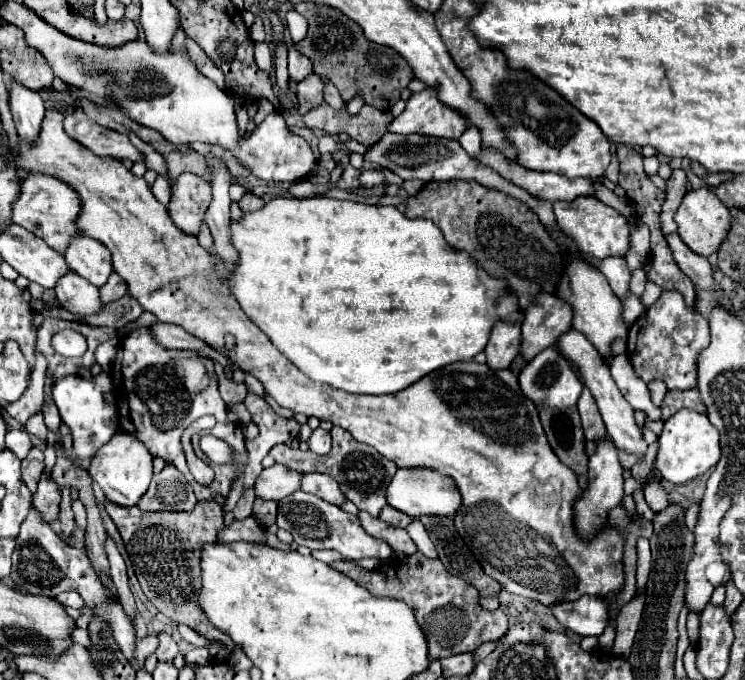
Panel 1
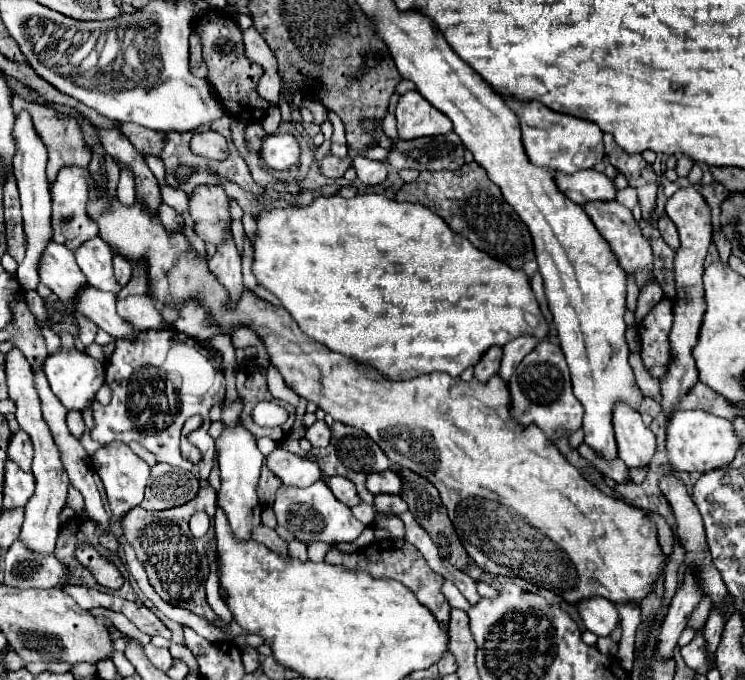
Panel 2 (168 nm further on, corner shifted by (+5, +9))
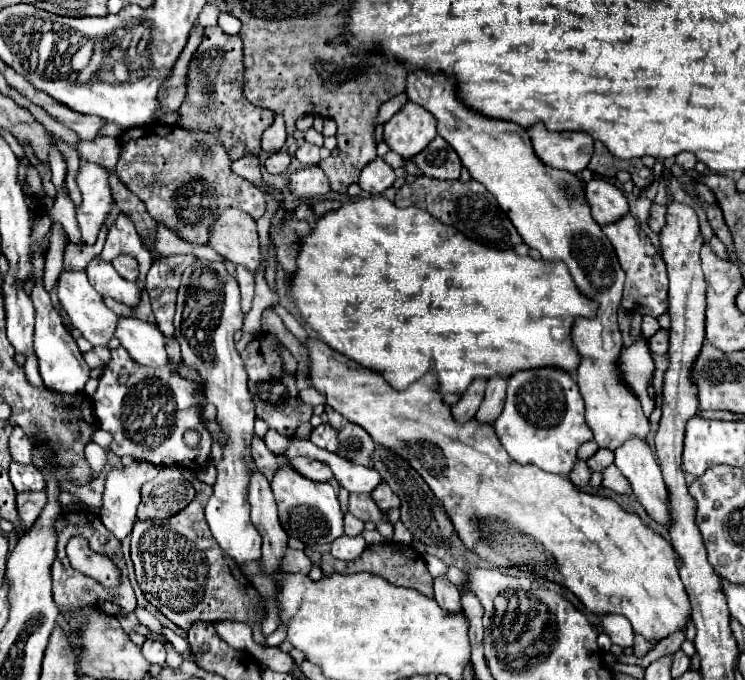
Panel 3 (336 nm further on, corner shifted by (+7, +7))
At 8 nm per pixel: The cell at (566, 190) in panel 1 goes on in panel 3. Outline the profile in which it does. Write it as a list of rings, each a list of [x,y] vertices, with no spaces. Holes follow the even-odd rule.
[[[590,180],[584,184],[584,196],[592,210],[592,218],[604,226],[628,214],[626,196],[606,180]]]

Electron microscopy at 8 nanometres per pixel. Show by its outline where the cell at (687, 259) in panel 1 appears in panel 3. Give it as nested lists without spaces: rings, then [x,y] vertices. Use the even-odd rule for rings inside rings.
[[[652,204],[652,210],[650,210],[650,228],[654,232],[660,232],[664,224],[666,224],[666,206]]]

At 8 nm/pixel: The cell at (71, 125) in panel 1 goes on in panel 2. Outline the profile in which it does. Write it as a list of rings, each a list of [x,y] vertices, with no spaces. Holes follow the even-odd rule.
[[[12,96],[12,110],[14,110],[14,116],[18,116],[18,112],[26,110],[30,114],[30,118],[32,118],[32,124],[34,124],[38,136],[46,144],[46,150],[48,150],[48,166],[46,166],[48,184],[50,184],[50,180],[54,180],[54,176],[58,176],[58,170],[64,168],[64,166],[82,166],[82,168],[88,166],[88,162],[92,158],[92,152],[84,144],[84,136],[82,136],[82,130],[80,130],[76,118],[58,116],[58,112],[54,108],[28,102],[28,100],[20,98],[20,96]]]

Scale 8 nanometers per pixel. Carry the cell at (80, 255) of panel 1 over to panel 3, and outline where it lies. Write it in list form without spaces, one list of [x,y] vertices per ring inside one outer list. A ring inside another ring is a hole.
[[[94,256],[88,266],[86,274],[94,290],[102,296],[110,296],[122,304],[136,306],[140,302],[140,290],[136,284],[124,280],[112,266],[112,262],[102,260],[100,256]]]

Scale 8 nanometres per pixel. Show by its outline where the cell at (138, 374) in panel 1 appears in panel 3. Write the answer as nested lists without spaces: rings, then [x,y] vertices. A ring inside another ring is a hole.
[[[118,346],[112,350],[112,360],[106,364],[96,394],[92,396],[94,402],[94,416],[98,416],[98,424],[102,430],[112,434],[110,450],[116,456],[134,456],[136,460],[144,460],[162,468],[180,466],[192,468],[192,472],[204,470],[210,460],[210,444],[212,438],[208,428],[200,420],[200,408],[204,402],[204,384],[196,378],[196,374],[182,366],[174,370],[172,364],[168,366],[142,366],[130,358],[130,354]],[[122,370],[128,370],[128,382],[118,384],[118,376]],[[158,382],[156,390],[152,384]],[[162,412],[162,414],[160,414]],[[160,414],[160,416],[158,416]],[[188,428],[196,428],[202,434],[198,448],[186,448],[182,442],[182,434]]]

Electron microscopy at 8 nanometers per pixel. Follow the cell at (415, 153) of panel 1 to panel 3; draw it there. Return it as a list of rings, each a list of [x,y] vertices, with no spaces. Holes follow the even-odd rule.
[[[436,136],[420,154],[412,158],[412,162],[422,170],[424,176],[438,180],[456,180],[462,168],[458,154],[442,136]]]

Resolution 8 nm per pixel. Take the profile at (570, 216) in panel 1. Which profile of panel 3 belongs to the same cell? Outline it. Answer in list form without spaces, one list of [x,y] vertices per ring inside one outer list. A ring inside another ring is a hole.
[[[626,214],[626,218],[622,216],[620,222],[610,222],[608,226],[602,226],[602,232],[612,242],[618,262],[622,270],[626,272],[622,308],[630,312],[640,312],[642,316],[648,314],[648,316],[658,318],[668,308],[668,276],[666,276],[666,264],[662,256],[656,252],[650,240],[646,242],[642,226],[632,214]]]

